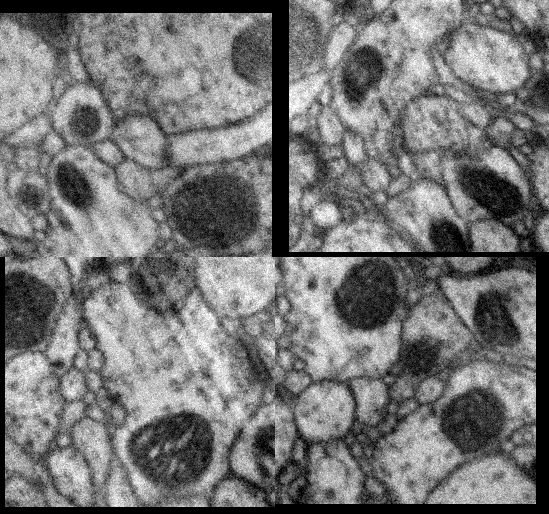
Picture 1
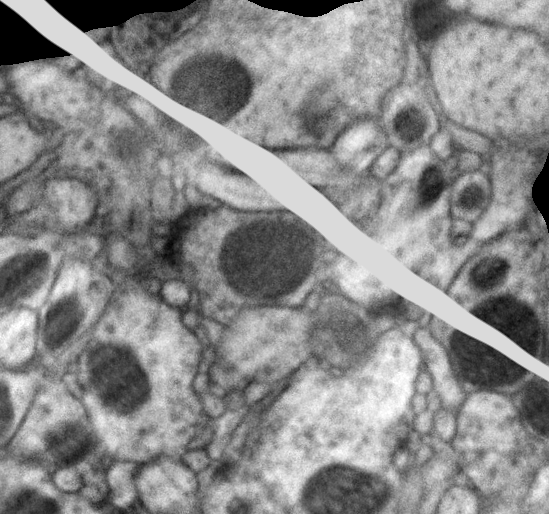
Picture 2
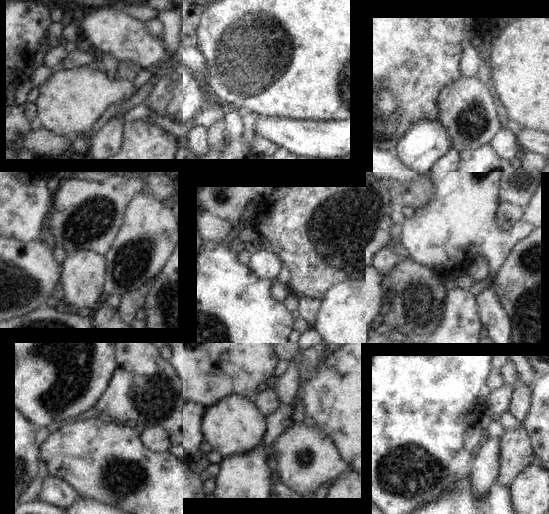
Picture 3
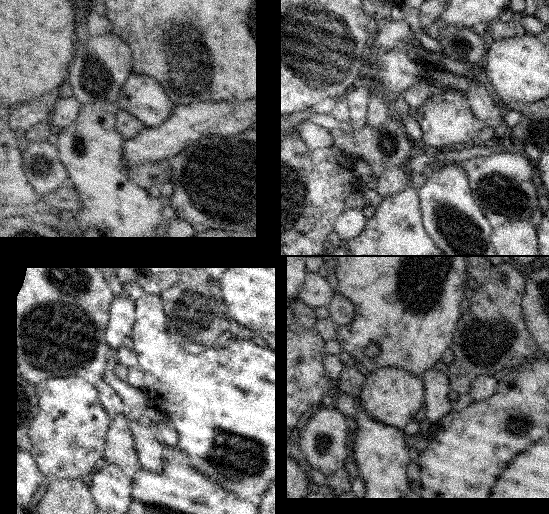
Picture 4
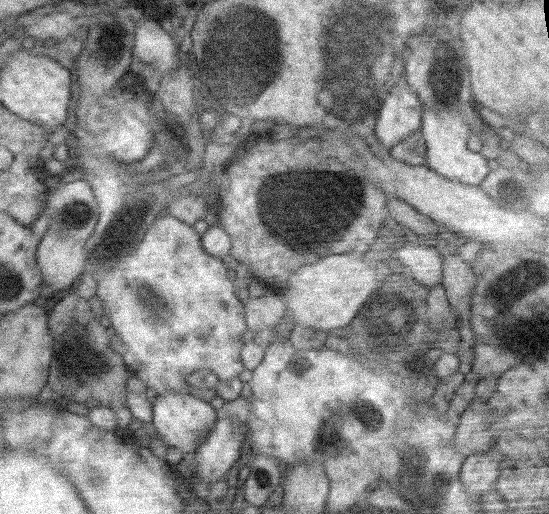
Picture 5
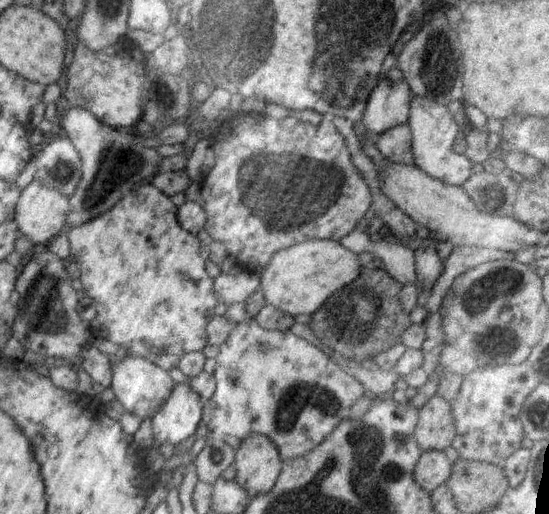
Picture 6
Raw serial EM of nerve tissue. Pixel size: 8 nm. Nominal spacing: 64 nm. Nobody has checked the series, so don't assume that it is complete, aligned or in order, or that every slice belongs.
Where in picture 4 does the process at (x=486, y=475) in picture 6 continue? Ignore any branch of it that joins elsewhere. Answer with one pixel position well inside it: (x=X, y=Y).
(x=68, y=507)

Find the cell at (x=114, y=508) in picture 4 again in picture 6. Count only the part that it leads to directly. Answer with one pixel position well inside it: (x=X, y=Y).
(x=432, y=467)

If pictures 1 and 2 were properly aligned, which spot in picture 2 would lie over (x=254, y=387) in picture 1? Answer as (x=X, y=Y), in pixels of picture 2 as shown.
(x=258, y=453)

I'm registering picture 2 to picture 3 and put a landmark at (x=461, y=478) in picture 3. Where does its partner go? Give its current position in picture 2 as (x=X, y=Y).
(x=388, y=498)

